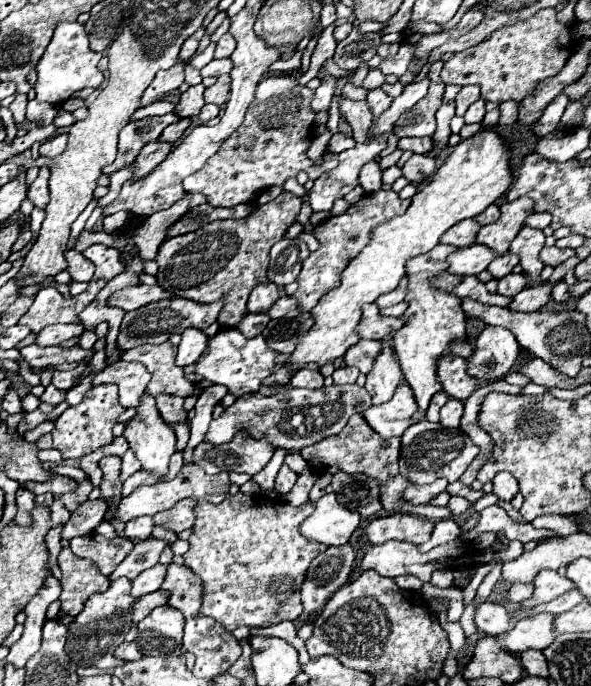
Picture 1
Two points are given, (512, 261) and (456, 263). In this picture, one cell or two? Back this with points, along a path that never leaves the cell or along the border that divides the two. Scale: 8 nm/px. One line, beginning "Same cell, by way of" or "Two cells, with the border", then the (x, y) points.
Two cells, with the border (487, 270), (489, 264), (493, 260), (495, 260), (495, 258), (505, 256), (505, 254), (508, 254), (508, 252)

